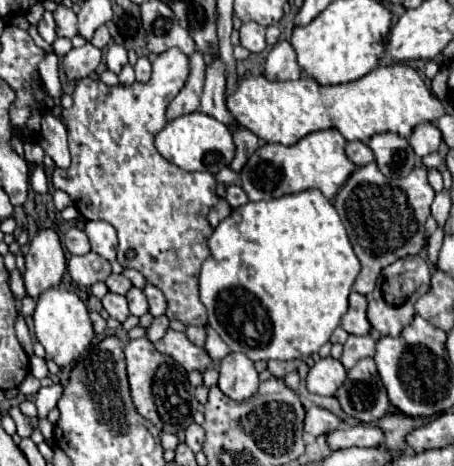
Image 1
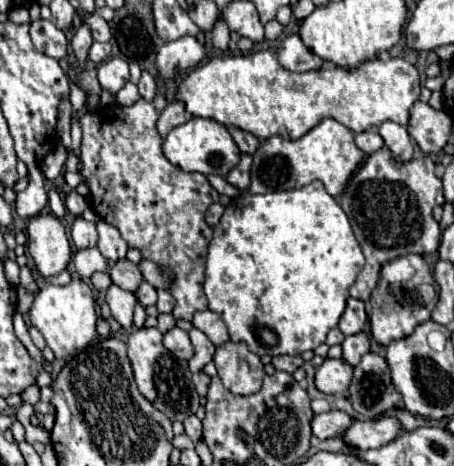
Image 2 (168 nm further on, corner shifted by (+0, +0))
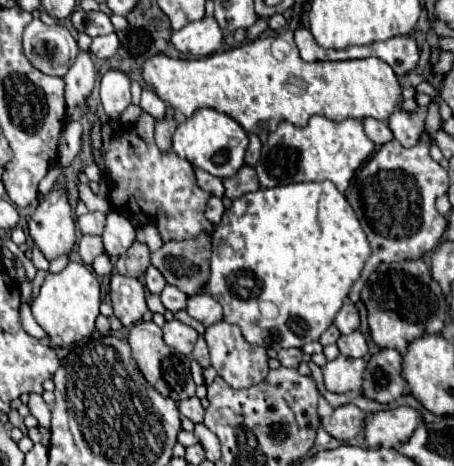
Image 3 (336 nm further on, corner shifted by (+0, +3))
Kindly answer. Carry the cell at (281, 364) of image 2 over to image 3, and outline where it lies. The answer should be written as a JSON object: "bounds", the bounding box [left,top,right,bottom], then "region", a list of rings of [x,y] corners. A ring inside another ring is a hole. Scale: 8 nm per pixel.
{"bounds":[277,347,303,367],"region":[[[295,347],[293,349],[281,349],[279,355],[277,355],[277,359],[285,367],[297,367],[301,363],[301,359],[303,359],[303,351],[295,349]]]}

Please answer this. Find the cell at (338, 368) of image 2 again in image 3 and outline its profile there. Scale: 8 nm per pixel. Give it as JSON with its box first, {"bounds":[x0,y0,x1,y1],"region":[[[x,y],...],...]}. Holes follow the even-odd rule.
{"bounds":[323,355,367,393],"region":[[[339,355],[337,359],[327,361],[327,365],[323,367],[325,385],[331,393],[361,391],[365,369],[367,369],[367,359],[351,359]]]}

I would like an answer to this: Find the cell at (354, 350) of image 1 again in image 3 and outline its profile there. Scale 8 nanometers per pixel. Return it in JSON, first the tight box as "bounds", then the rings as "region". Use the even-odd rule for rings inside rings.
{"bounds":[337,331,367,357],"region":[[[353,331],[349,335],[341,335],[337,339],[337,347],[345,357],[367,357],[367,343],[361,331]]]}

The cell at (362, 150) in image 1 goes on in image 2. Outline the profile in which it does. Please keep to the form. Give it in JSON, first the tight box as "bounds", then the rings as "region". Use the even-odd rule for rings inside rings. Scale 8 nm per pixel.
{"bounds":[355,128,383,156],"region":[[[371,128],[371,130],[367,130],[367,132],[355,134],[355,144],[357,144],[357,148],[359,148],[361,152],[365,152],[365,154],[369,156],[369,154],[377,152],[377,150],[383,146],[383,140],[381,140],[381,136],[377,134],[377,130]]]}

